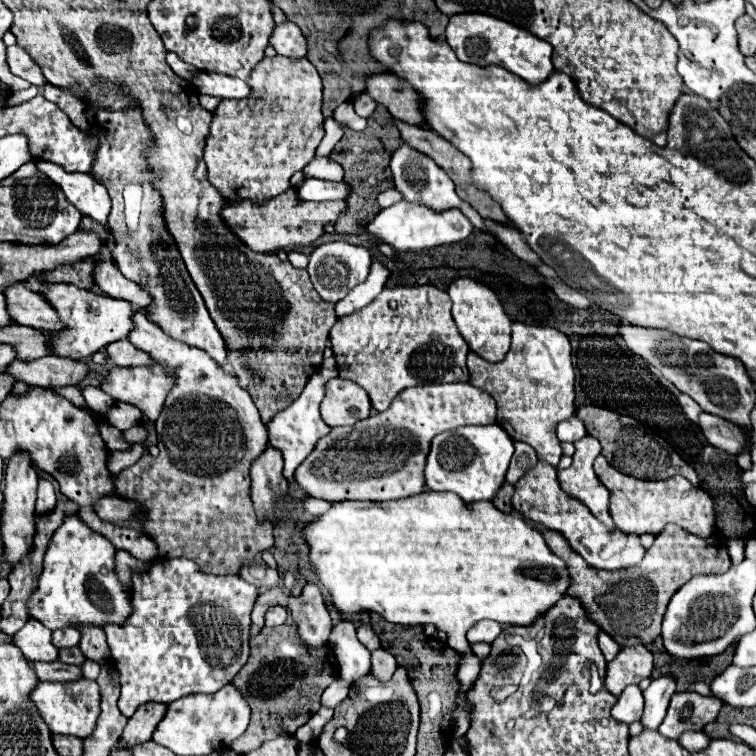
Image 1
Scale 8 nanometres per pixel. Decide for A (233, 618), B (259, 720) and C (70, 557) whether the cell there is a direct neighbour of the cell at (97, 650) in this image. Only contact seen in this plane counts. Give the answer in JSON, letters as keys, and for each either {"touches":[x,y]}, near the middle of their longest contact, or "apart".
{"A":{"touches":[106,642]},"B":"apart","C":{"touches":[89,624]}}

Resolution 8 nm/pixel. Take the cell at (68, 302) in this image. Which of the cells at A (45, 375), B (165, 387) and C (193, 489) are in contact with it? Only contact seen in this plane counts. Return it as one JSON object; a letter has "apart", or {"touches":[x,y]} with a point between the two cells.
{"A":{"touches":[68,357]},"B":"apart","C":{"touches":[131,324]}}

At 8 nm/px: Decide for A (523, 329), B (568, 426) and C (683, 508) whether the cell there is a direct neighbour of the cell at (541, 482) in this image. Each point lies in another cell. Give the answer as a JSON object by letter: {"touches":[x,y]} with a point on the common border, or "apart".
{"A":{"touches":[546,463]},"B":"apart","C":{"touches":[626,532]}}

